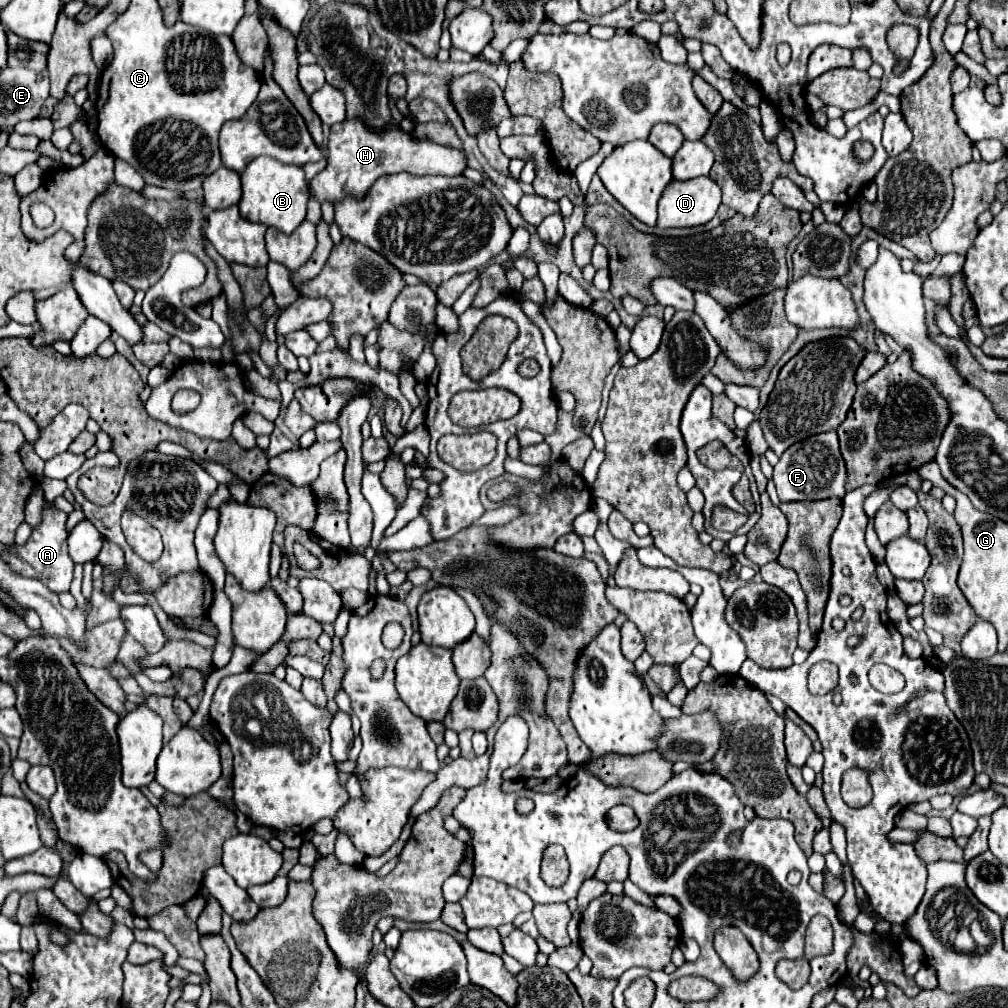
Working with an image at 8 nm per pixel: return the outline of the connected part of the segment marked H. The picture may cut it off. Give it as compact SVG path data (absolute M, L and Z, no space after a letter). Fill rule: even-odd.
M344 120L342 124L334 124L328 140L328 166L320 174L310 180L310 194L322 202L342 202L346 196L364 198L370 186L384 174L396 174L400 170L408 170L410 174L444 174L456 176L466 168L466 154L456 148L446 148L434 144L430 140L416 140L400 126L392 124L384 134L368 134L364 124L358 120Z

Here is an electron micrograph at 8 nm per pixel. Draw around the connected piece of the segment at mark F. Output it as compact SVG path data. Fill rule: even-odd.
M824 432L810 436L798 444L792 444L774 466L774 482L782 502L794 500L826 500L826 498L844 498L846 490L846 464L840 454L836 432Z

